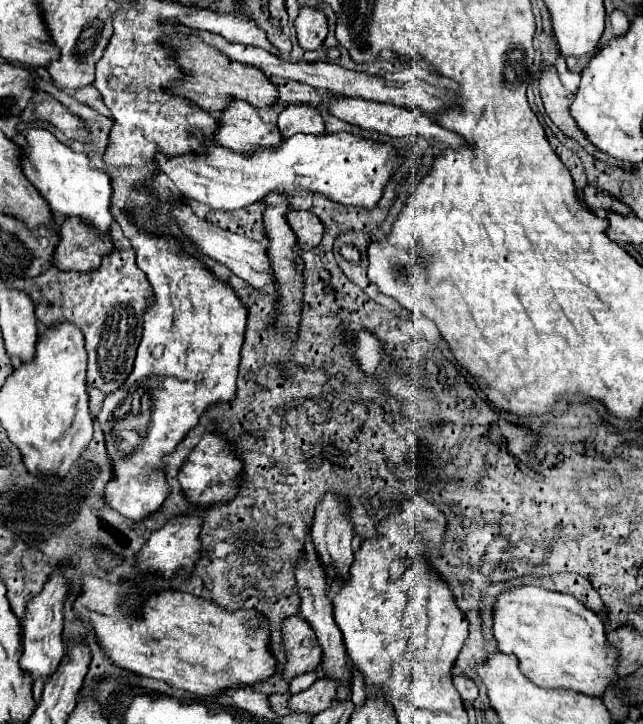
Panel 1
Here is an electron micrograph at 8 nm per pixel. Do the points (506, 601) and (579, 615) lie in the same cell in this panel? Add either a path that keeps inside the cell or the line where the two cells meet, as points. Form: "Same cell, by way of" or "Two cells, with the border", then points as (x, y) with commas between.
Same cell, by way of (510, 608), (561, 621)

